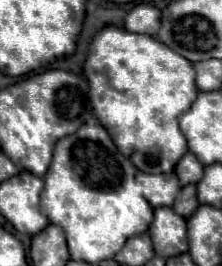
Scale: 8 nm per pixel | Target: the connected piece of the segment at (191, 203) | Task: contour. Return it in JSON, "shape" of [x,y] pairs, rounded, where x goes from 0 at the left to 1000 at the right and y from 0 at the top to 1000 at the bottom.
{"shape":[[[838,695],[838,703],[820,703],[775,786],[784,786],[802,808],[820,808],[820,816],[856,816],[883,778],[892,778],[883,695]]]}

